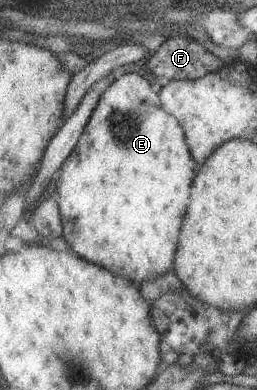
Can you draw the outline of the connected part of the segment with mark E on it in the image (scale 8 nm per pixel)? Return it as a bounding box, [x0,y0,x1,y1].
[55,73,200,284]

